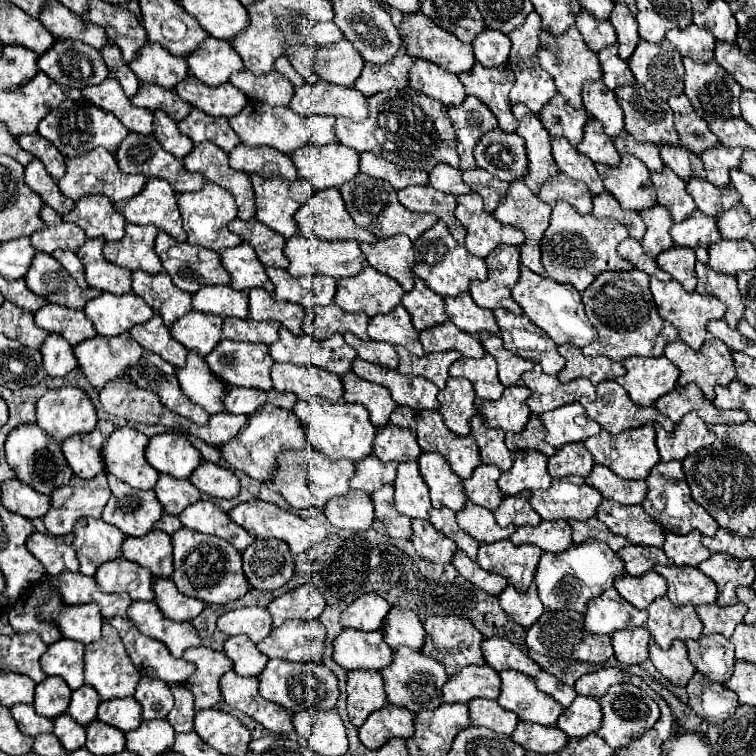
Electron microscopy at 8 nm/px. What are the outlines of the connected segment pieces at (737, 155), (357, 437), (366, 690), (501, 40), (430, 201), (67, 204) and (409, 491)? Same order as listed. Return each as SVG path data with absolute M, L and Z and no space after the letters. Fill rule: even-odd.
M717 147L717 151L705 151L701 159L707 171L707 181L717 187L727 187L731 181L729 171L739 167L741 155L743 151L729 151L725 147Z
M311 399L311 401L299 401L293 407L293 413L297 413L311 445L327 455L331 461L339 459L349 459L349 461L359 461L365 459L367 455L373 453L373 441L377 429L373 427L369 419L369 411L357 403L329 403L327 399Z
M351 671L347 675L347 713L355 727L361 727L369 713L387 703L379 671Z
M485 29L477 39L473 41L473 51L477 61L483 67L499 67L507 63L509 53L511 53L511 41L505 33Z
M429 185L423 187L407 187L397 191L399 201L415 213L435 213L441 221L447 223L451 235L457 239L457 243L465 243L467 231L465 227L457 221L455 217L455 207L457 207L457 197L449 193L441 193Z
M33 159L27 167L25 167L25 183L37 193L41 195L43 203L53 207L59 215L67 215L73 207L75 201L67 199L65 195L61 195L57 181L47 173L45 165L39 159Z
M399 463L395 487L395 507L401 515L413 519L429 519L429 489L419 473L417 463Z

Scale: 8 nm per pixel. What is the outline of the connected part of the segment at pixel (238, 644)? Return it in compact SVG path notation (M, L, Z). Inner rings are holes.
M245 635L229 637L223 651L233 661L233 671L241 677L259 677L269 661L267 655L263 655Z

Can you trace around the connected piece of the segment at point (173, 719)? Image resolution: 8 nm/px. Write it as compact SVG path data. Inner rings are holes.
M169 683L169 689L175 697L175 707L171 709L167 721L177 733L189 733L193 731L193 717L195 717L195 707L193 707L193 695L187 687L179 683Z

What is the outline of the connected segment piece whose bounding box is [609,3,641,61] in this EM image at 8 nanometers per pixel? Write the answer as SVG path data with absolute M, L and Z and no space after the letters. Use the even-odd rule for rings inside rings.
M617 3L615 11L611 13L609 21L613 23L615 31L617 31L617 43L619 43L619 57L623 61L629 61L637 43L639 43L639 31L637 31L637 21L633 17L633 13L629 11L629 7L625 7L625 3Z

